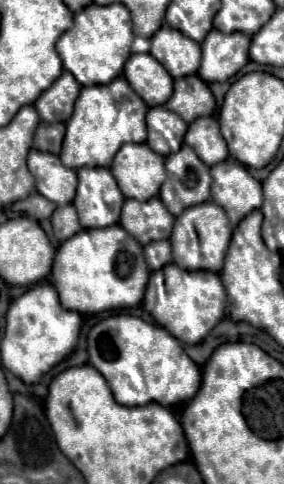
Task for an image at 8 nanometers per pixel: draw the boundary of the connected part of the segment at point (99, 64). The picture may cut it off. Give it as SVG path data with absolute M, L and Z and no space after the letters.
M92 4L86 6L80 14L74 14L74 26L58 38L56 50L62 58L64 70L72 72L82 86L96 86L96 84L108 84L122 74L124 62L130 56L132 40L134 40L132 20L126 6Z

